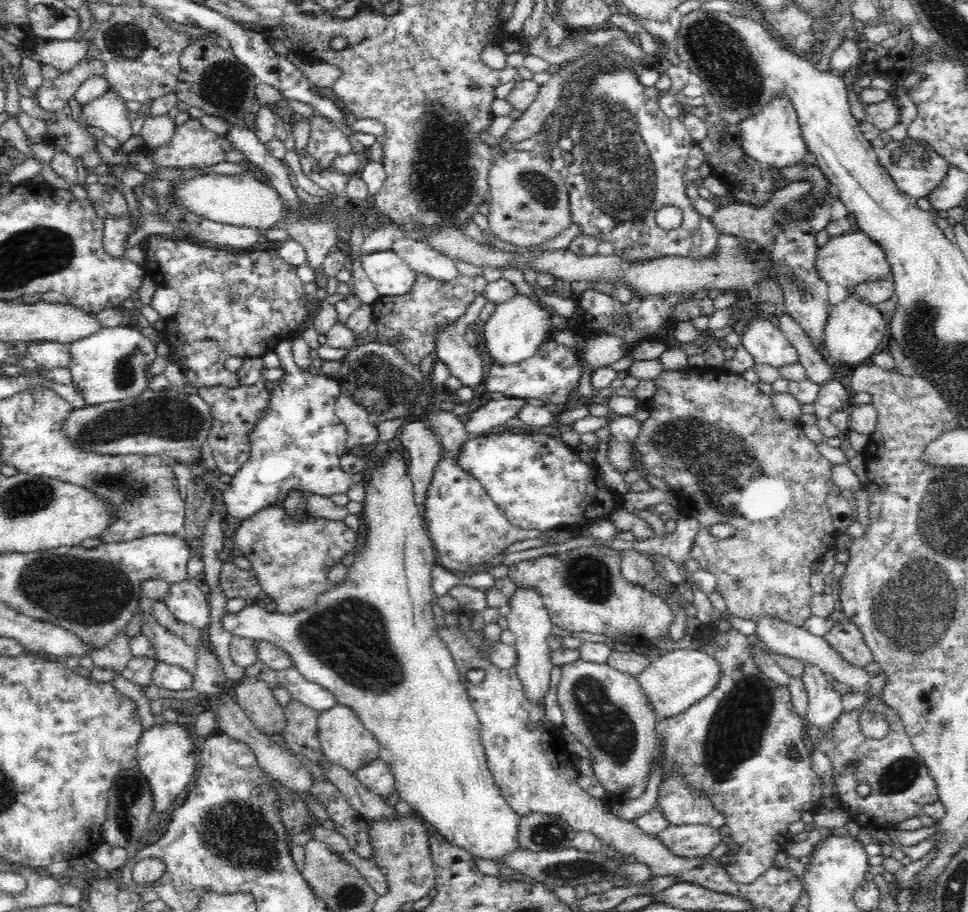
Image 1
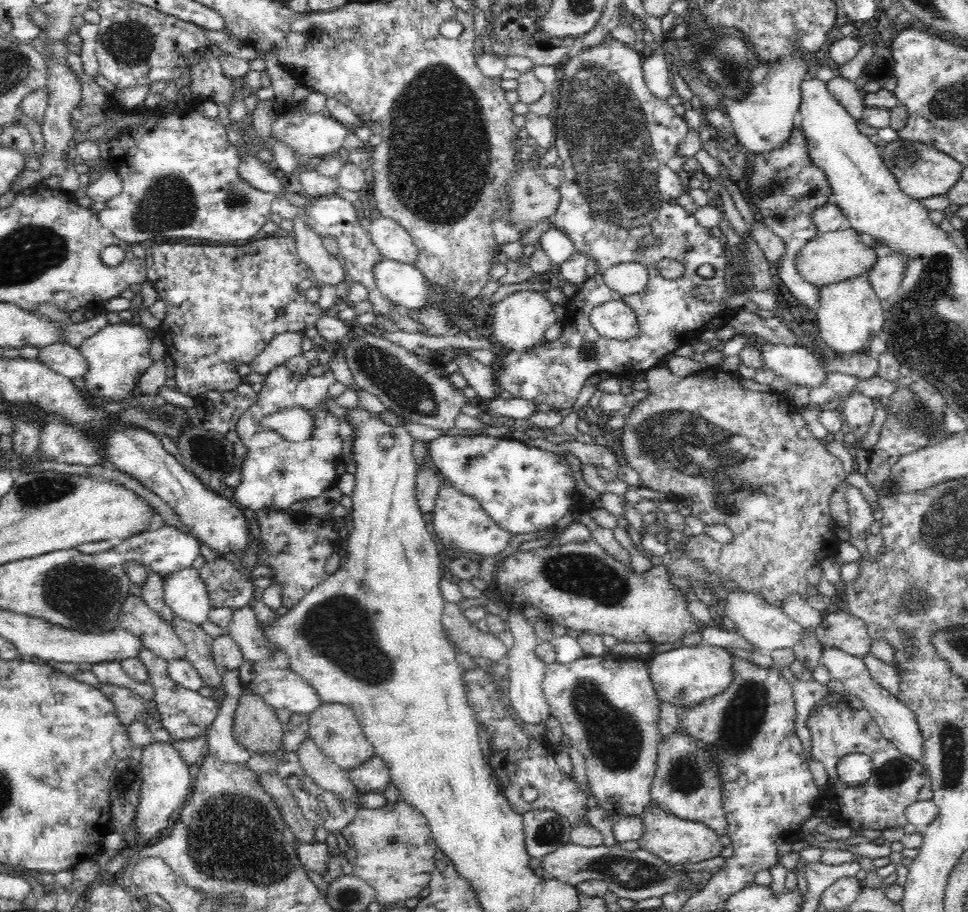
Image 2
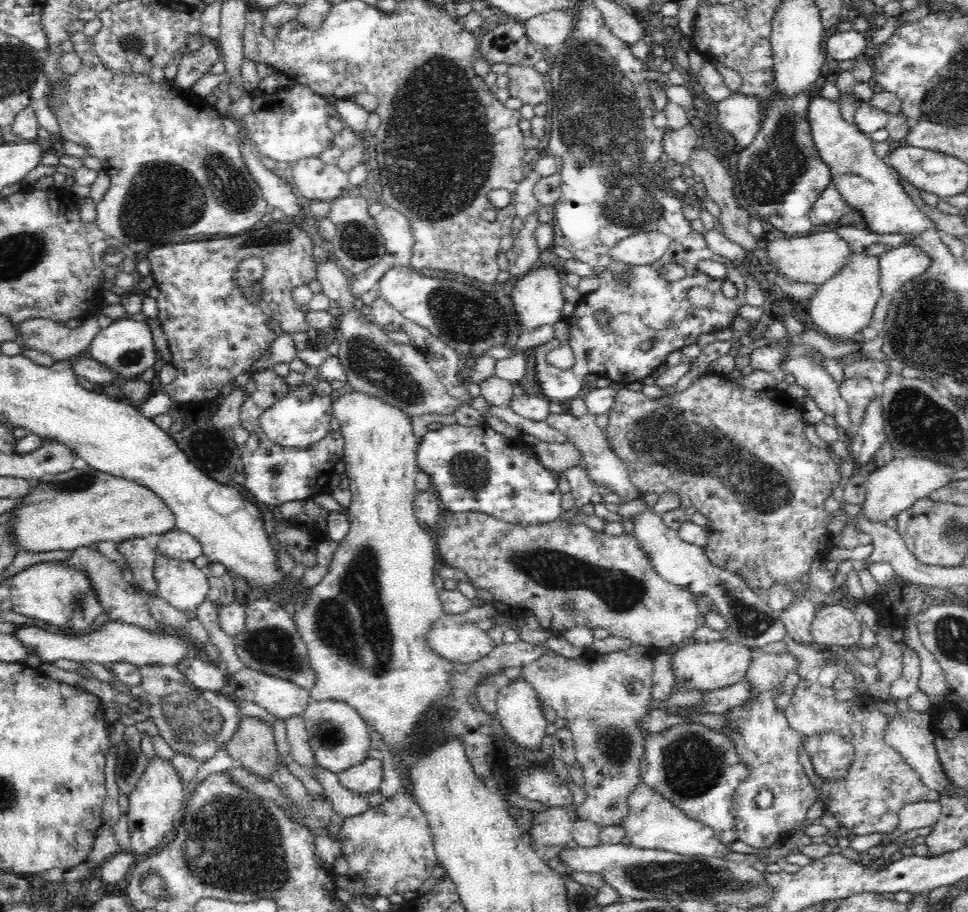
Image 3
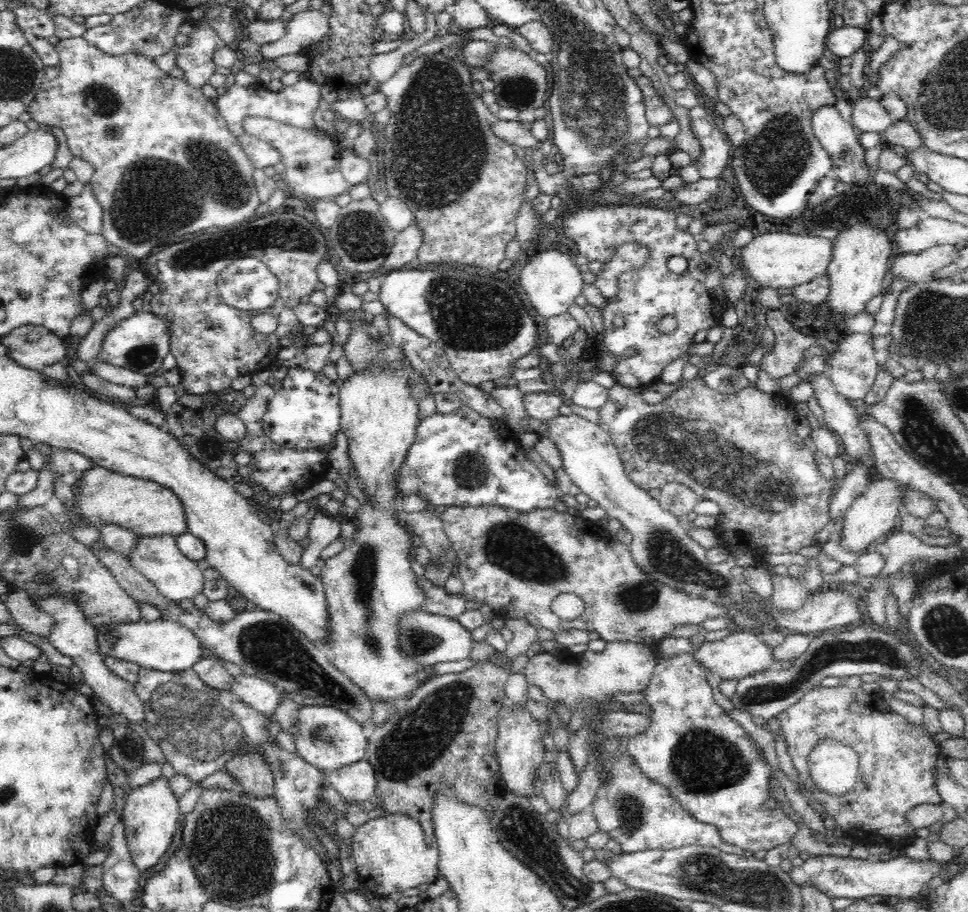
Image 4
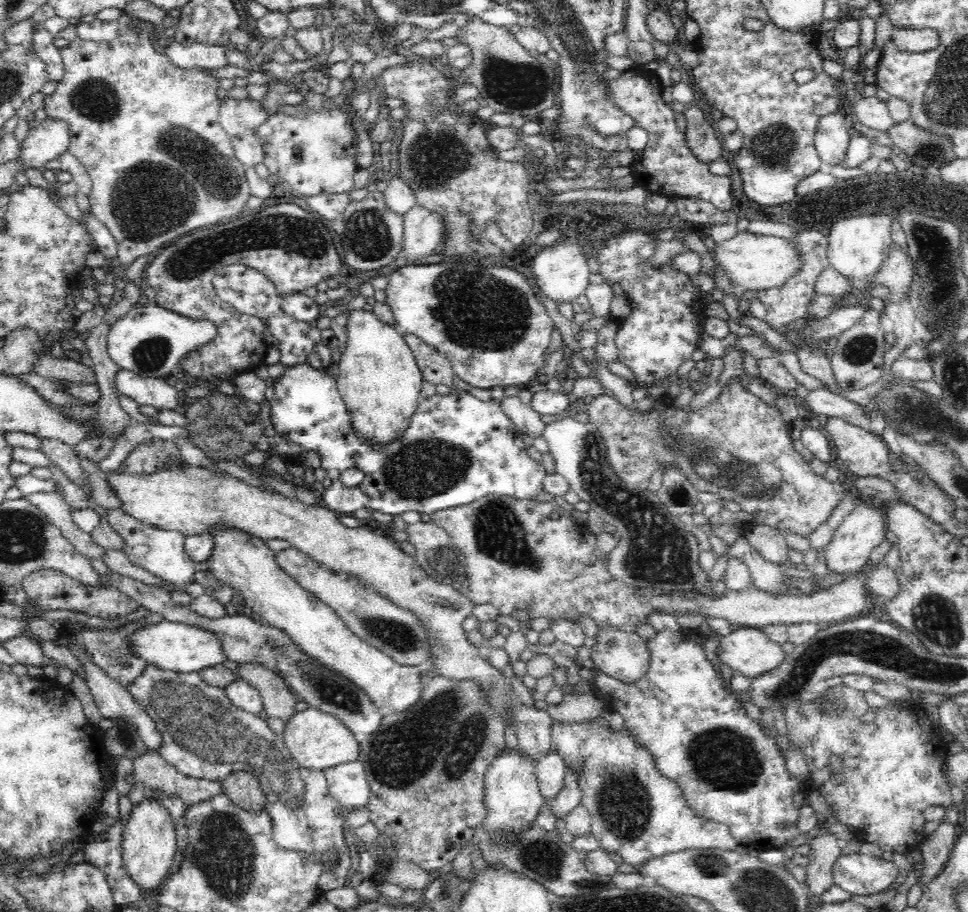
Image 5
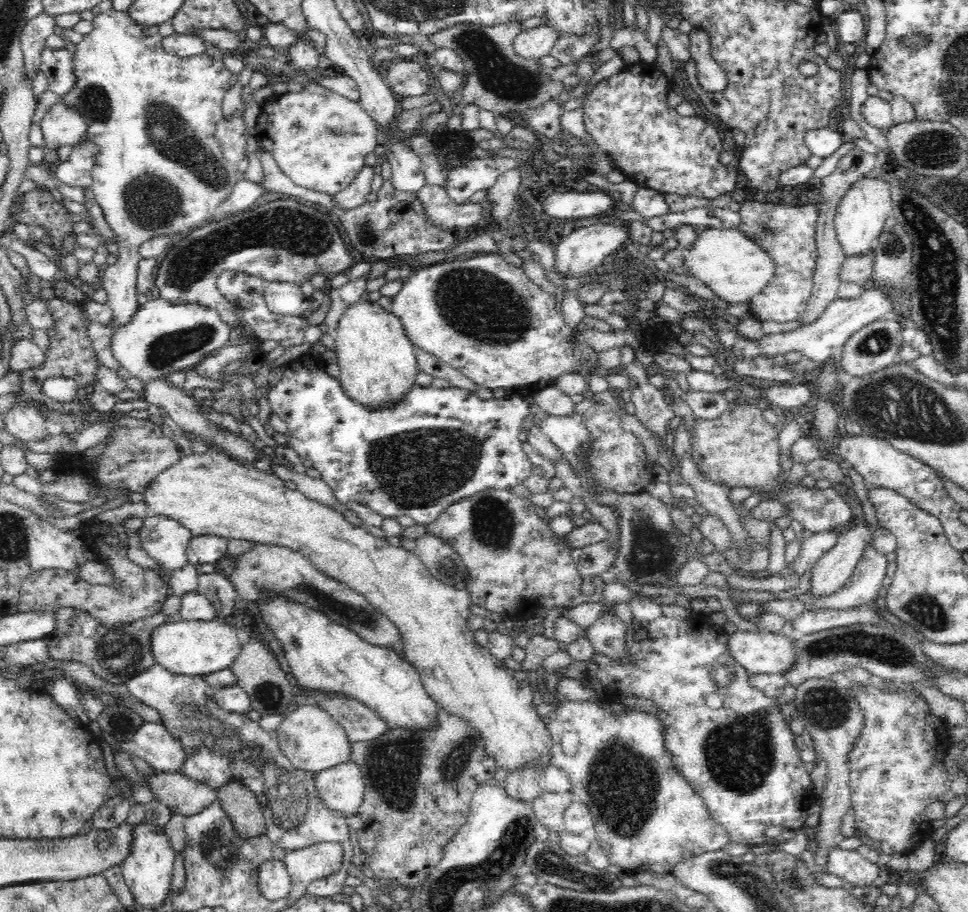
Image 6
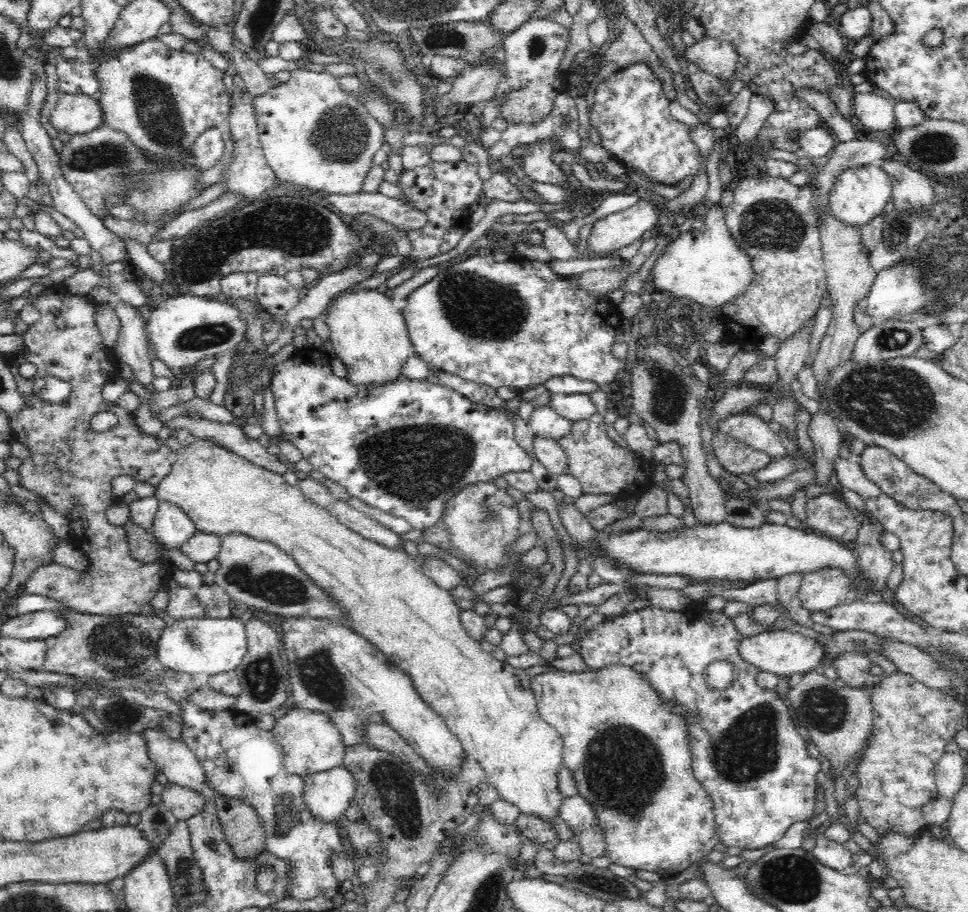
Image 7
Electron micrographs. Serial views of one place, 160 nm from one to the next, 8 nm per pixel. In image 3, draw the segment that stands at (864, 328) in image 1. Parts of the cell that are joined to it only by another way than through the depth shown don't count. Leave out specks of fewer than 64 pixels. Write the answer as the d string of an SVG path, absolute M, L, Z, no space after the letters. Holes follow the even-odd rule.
M852 251L840 270L819 285L810 298L808 312L818 331L836 340L850 341L858 338L860 330L873 321L876 302L881 297L878 255Z

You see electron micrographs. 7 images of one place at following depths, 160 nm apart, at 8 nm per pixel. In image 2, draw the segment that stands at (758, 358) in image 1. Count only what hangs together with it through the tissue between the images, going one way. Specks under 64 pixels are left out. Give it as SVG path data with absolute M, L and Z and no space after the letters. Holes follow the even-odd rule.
M770 342L763 345L758 345L763 366L777 375L785 375L791 384L814 388L827 380L826 369L821 365L821 359L803 347L784 344L773 346Z

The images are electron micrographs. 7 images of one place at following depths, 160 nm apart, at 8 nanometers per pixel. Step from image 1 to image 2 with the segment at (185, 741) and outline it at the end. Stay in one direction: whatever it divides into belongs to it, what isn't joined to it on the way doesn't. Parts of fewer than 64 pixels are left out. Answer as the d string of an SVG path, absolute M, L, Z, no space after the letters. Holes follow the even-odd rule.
M152 741L139 750L138 756L141 761L142 777L134 821L142 840L152 840L160 830L164 830L170 824L168 814L172 814L176 808L182 808L182 804L185 804L192 778L189 764L186 764L180 751L172 746L170 741Z

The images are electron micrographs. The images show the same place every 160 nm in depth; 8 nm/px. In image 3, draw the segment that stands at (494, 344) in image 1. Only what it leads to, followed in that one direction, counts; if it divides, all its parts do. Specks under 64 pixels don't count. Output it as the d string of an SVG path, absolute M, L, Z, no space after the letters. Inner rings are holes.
M539 263L515 282L509 297L515 306L520 330L526 332L546 324L554 325L564 318L562 307L566 299L562 296L560 279L558 269L554 269L546 263Z

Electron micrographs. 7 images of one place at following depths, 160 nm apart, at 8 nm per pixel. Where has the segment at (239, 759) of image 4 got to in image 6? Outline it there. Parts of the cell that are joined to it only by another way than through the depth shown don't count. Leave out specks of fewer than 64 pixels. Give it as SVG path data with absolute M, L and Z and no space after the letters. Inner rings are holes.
M231 780L228 784L216 790L217 800L220 801L228 818L237 830L237 837L241 840L254 840L262 837L267 829L265 816L256 794Z

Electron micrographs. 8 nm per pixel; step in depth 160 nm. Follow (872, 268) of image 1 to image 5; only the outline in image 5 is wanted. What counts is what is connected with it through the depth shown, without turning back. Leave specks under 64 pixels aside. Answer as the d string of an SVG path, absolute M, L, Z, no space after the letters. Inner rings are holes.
M750 231L739 232L734 238L722 242L708 242L708 252L714 263L721 264L724 271L732 278L736 290L768 290L780 286L799 267L799 262L793 250L793 244L784 238L767 235L757 235Z

